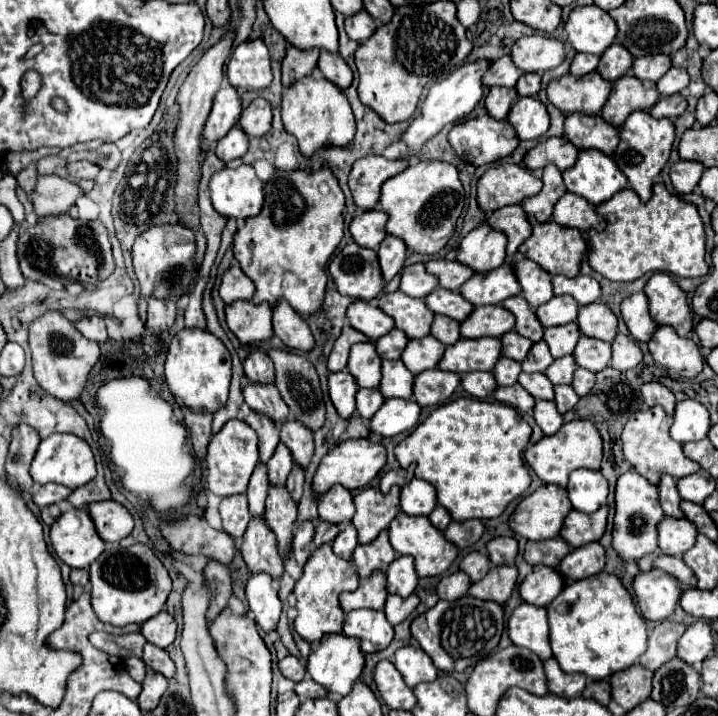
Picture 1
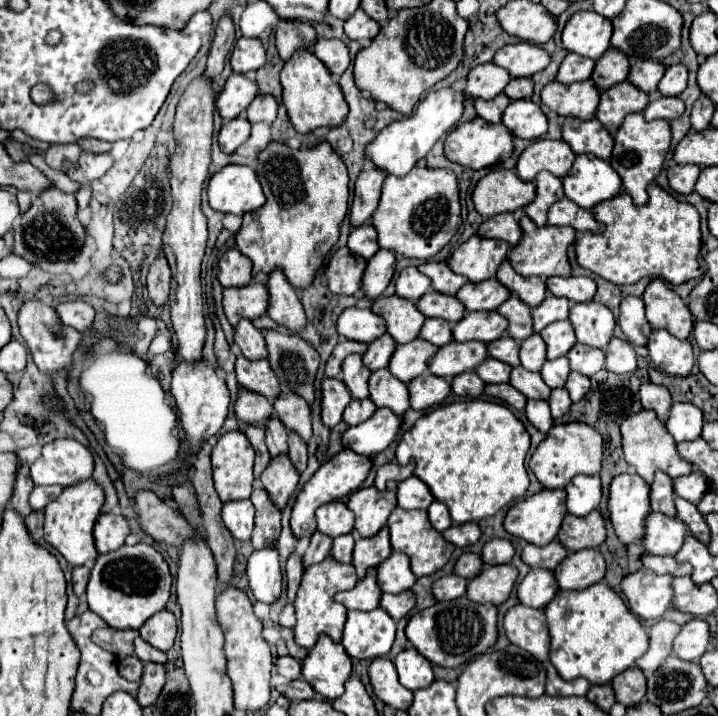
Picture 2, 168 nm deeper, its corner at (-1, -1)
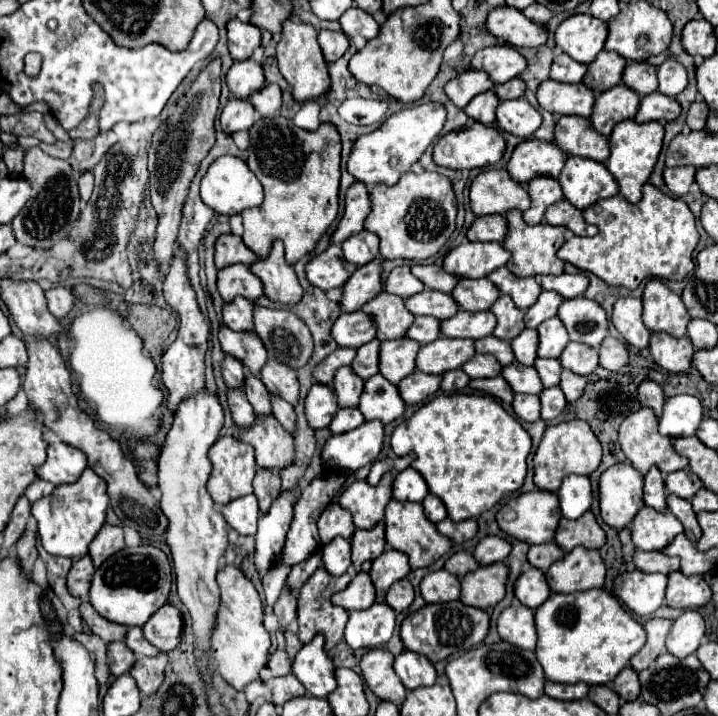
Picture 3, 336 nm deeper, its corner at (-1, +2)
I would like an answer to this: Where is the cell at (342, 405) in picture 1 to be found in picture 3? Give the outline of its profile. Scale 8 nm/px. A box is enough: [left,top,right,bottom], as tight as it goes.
[306,385,336,429]

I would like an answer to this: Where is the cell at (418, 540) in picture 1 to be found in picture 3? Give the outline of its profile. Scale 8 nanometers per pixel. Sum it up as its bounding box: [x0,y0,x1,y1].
[384,499,452,569]

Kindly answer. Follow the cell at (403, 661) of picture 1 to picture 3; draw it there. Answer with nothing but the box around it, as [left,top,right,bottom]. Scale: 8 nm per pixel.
[394,651,436,689]

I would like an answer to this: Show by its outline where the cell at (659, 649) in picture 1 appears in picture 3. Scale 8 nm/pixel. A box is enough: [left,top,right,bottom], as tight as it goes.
[632,619,672,673]

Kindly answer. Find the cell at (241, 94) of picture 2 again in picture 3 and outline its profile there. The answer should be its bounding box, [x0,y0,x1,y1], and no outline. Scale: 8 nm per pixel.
[226,59,266,99]

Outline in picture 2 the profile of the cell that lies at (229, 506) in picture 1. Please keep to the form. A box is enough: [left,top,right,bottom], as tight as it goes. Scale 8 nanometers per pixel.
[222,500,254,540]

